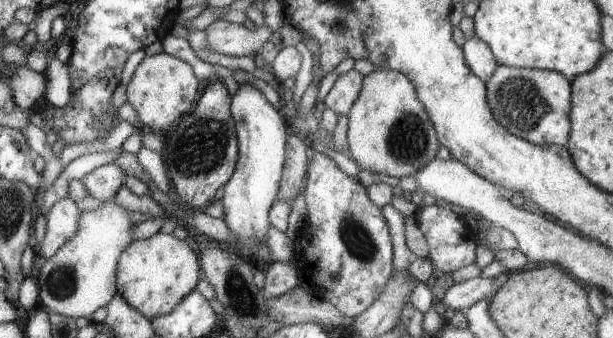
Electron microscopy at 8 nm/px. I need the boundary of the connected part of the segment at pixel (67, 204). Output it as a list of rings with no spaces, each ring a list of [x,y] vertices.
[[[69,196],[55,202],[45,214],[46,232],[36,255],[52,258],[77,233],[80,215],[81,210]]]

